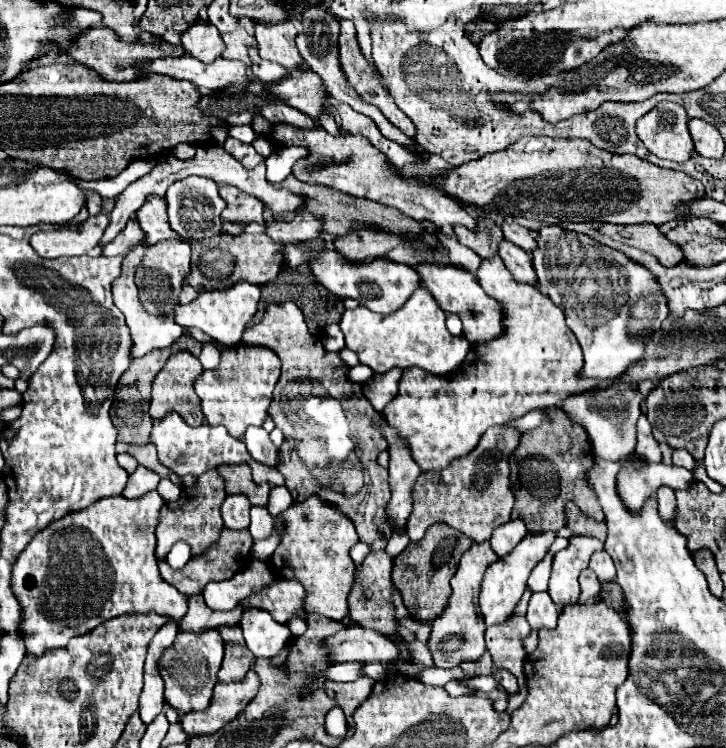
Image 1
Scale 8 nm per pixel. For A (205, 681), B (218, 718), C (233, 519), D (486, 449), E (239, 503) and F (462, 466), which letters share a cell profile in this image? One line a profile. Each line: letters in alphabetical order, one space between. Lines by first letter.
A
B
C E
D F

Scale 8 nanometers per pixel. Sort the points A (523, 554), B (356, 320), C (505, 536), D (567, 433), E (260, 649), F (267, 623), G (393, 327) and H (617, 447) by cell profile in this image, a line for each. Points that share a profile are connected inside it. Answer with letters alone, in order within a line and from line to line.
A
B G
C
D
E F
H

